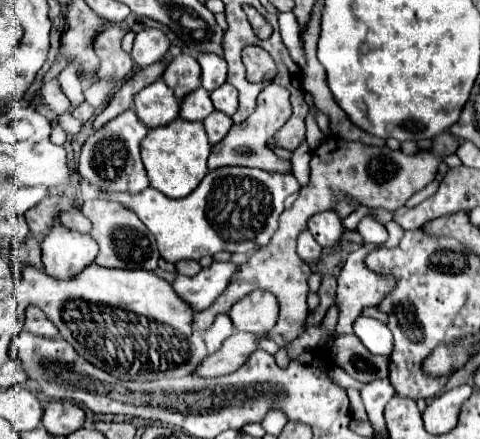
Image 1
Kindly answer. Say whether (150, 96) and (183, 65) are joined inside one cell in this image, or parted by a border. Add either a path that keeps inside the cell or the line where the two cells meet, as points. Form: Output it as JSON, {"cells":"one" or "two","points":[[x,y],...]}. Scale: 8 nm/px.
{"cells":"two","points":[[161,77],[163,78],[163,81],[166,83],[166,86],[168,86],[168,88],[172,90],[174,96],[179,101],[181,101]]}

